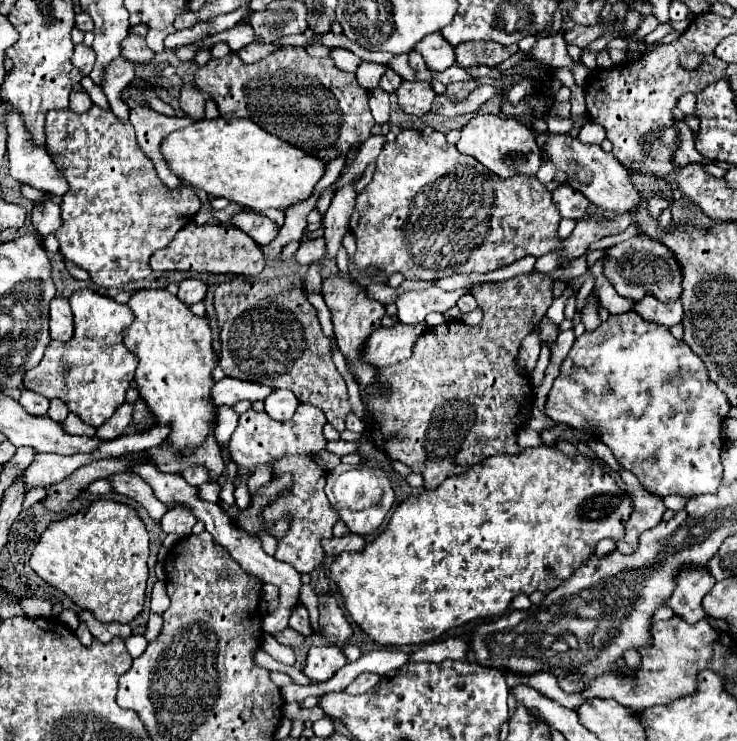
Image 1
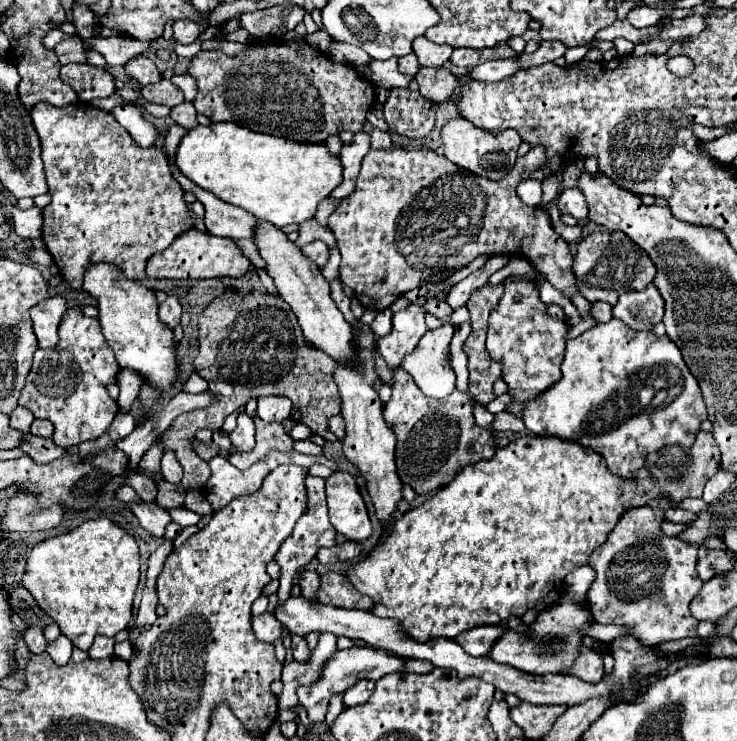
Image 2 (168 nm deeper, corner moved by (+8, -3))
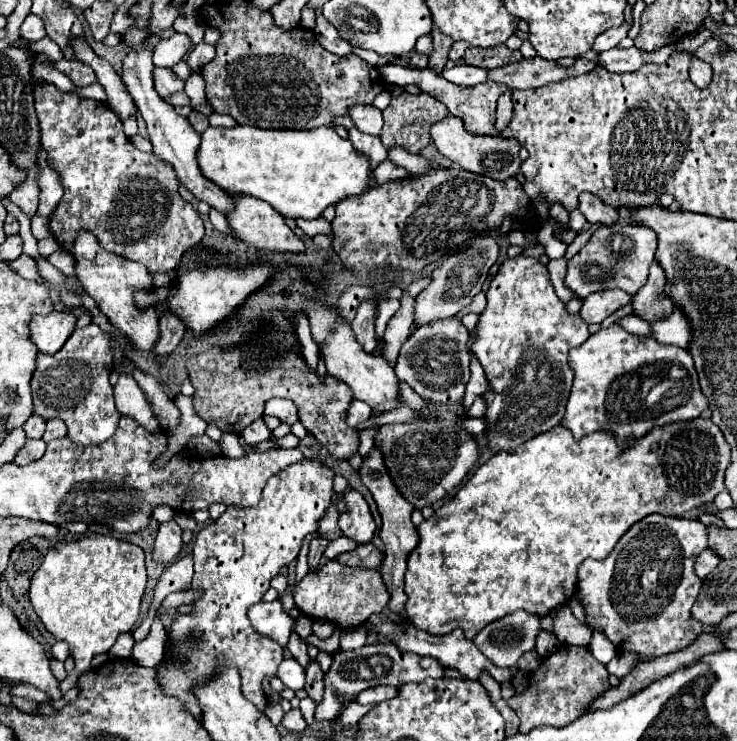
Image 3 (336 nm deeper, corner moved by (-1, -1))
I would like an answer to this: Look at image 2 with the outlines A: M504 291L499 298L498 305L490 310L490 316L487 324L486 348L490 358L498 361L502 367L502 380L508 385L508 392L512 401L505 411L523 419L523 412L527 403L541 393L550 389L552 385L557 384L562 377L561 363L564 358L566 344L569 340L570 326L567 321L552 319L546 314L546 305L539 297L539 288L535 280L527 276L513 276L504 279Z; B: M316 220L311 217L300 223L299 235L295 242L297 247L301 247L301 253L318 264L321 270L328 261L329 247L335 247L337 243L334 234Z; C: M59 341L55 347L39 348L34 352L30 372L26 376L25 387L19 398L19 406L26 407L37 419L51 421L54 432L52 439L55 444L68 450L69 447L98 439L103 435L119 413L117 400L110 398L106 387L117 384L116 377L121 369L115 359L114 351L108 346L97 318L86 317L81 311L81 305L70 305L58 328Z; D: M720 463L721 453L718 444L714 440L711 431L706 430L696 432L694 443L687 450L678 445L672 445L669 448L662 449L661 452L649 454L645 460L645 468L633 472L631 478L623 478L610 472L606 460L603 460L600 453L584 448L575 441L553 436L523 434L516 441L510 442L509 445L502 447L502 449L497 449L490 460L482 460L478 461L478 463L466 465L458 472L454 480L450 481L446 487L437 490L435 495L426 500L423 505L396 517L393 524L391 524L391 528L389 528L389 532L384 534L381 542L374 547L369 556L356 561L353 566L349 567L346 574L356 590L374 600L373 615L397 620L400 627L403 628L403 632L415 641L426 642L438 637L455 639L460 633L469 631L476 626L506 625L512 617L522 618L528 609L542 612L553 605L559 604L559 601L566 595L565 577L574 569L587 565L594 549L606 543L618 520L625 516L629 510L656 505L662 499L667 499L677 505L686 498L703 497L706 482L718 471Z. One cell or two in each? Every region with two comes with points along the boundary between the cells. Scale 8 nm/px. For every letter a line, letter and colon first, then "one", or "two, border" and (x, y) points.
A: one
B: two, border (329, 246), (322, 240), (314, 239), (301, 247)
C: one
D: one

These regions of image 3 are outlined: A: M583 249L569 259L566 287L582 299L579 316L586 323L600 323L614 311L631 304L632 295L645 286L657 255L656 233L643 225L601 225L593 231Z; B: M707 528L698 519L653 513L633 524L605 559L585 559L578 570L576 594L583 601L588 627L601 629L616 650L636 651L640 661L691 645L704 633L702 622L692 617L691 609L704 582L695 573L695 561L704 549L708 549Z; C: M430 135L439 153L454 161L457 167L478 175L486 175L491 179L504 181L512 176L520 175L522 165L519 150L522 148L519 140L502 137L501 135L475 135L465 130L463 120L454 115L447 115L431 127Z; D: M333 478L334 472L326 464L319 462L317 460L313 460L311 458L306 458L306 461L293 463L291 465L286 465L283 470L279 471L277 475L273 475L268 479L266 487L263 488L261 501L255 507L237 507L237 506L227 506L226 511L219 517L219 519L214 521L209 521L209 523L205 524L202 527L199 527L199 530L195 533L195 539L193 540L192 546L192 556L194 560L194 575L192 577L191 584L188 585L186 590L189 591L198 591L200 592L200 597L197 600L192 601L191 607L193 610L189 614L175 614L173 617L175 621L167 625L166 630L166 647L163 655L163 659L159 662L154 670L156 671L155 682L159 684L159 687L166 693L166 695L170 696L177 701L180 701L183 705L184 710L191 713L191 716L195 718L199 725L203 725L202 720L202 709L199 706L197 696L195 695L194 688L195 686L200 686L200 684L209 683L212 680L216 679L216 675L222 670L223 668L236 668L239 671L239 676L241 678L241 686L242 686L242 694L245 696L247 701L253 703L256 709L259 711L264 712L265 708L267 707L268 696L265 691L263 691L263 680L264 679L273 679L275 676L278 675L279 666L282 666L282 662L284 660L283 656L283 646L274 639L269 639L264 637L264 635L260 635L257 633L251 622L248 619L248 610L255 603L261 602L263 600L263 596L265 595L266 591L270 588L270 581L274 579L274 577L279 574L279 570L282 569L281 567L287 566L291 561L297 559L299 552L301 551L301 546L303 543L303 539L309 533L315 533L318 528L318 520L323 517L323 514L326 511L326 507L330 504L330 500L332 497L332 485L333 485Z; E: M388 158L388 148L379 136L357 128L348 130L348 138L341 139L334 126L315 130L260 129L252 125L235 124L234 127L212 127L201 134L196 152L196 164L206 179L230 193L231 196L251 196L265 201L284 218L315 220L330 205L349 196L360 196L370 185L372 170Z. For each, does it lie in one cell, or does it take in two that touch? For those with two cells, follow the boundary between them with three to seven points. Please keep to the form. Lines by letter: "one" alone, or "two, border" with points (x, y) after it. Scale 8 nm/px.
A: two, border (631, 295), (619, 288), (606, 288), (597, 292), (591, 292), (582, 299)
B: one
C: one
D: one
E: two, border (348, 138), (352, 147), (366, 158), (372, 169)

